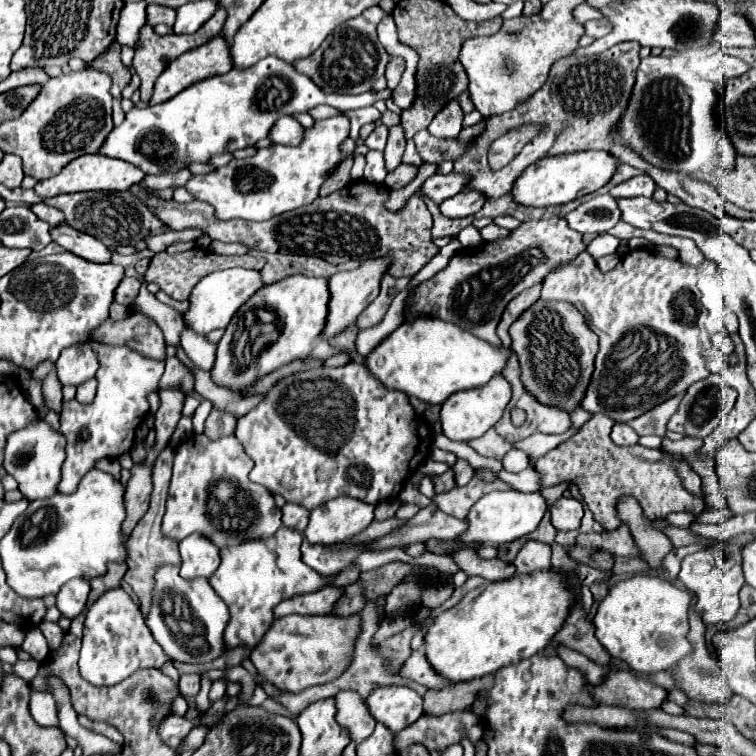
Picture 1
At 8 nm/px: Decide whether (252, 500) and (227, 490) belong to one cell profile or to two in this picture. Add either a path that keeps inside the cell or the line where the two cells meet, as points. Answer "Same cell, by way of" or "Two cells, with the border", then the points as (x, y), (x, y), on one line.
Same cell, by way of (240, 492)

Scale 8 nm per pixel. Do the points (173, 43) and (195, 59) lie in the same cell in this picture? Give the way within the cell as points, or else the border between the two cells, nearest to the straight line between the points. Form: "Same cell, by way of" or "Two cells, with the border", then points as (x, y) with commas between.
Two cells, with the border (149, 102), (156, 80), (178, 56), (207, 44), (220, 33)

